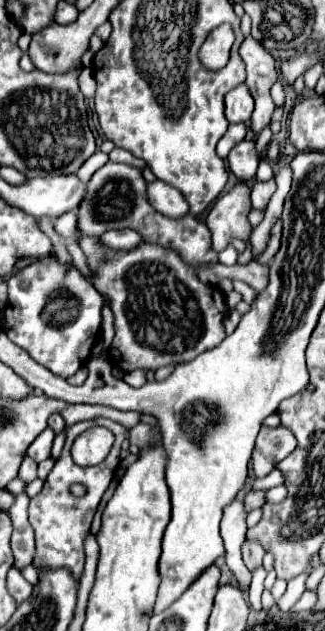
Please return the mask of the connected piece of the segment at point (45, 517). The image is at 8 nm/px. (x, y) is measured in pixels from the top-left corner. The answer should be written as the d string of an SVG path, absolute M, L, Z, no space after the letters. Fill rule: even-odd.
M94 417L94 419L88 419L88 421L80 421L80 423L74 423L72 427L68 427L66 431L66 443L64 443L64 449L62 449L62 455L60 459L56 461L52 473L48 475L46 483L44 483L44 489L38 497L34 497L30 501L30 525L36 533L36 557L34 557L34 567L40 571L40 569L60 569L60 567L66 567L72 577L78 581L82 577L82 571L84 571L84 541L90 533L90 525L92 525L92 517L96 513L96 507L104 495L104 491L108 489L112 477L114 477L114 471L118 467L118 455L120 455L120 445L126 437L126 427L112 421L112 419L106 419L106 417ZM94 425L102 425L102 427L108 427L112 433L114 433L114 445L108 453L108 457L94 465L94 467L78 467L76 469L76 463L72 461L70 457L70 447L72 447L72 441L86 429L94 427ZM72 483L84 483L88 487L88 493L84 497L74 497L70 493L70 485Z

